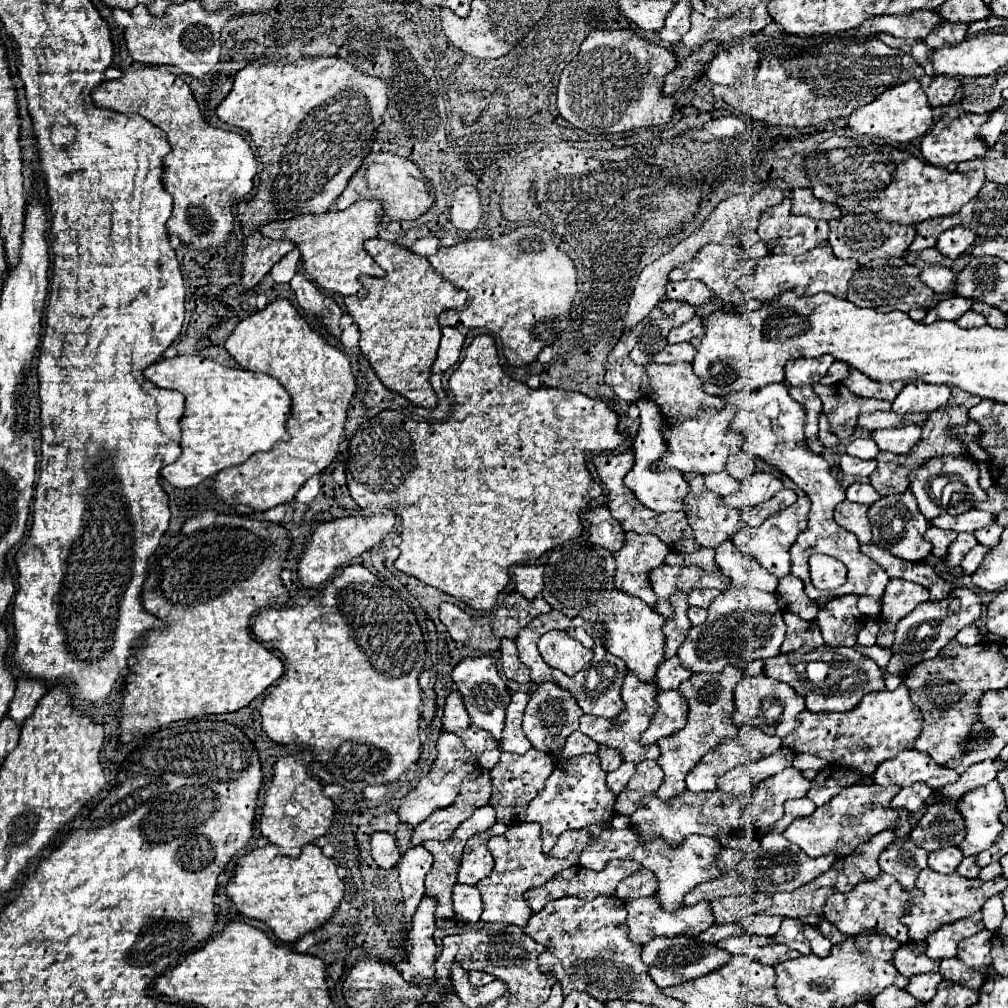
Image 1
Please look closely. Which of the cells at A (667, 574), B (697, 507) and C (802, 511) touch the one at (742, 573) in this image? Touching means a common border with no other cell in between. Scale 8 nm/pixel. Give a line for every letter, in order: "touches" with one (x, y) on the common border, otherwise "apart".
A: touches (726, 575)
B: touches (720, 544)
C: touches (755, 560)

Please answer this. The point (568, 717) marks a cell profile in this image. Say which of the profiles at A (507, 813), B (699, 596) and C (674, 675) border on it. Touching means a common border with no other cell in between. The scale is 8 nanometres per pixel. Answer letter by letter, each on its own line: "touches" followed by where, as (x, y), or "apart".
A: touches (540, 749)
B: apart
C: apart

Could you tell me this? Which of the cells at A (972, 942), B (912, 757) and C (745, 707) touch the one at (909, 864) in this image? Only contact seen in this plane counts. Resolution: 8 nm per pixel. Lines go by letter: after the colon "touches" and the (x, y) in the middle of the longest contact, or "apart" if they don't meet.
A: apart
B: apart
C: apart

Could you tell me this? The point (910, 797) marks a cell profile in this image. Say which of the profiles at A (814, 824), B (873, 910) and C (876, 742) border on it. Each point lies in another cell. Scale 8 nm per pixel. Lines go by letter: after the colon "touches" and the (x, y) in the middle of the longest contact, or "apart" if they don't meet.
A: touches (898, 808)
B: apart
C: apart

